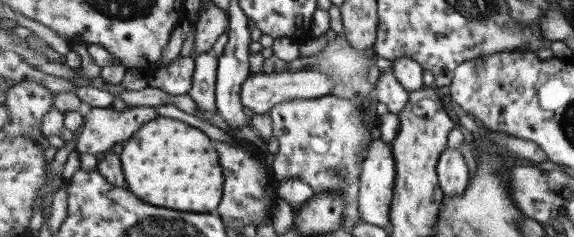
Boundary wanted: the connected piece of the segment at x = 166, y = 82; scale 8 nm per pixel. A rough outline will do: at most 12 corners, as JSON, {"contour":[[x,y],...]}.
{"contour":[[177,57],[149,76],[148,85],[190,94],[196,60]]}

